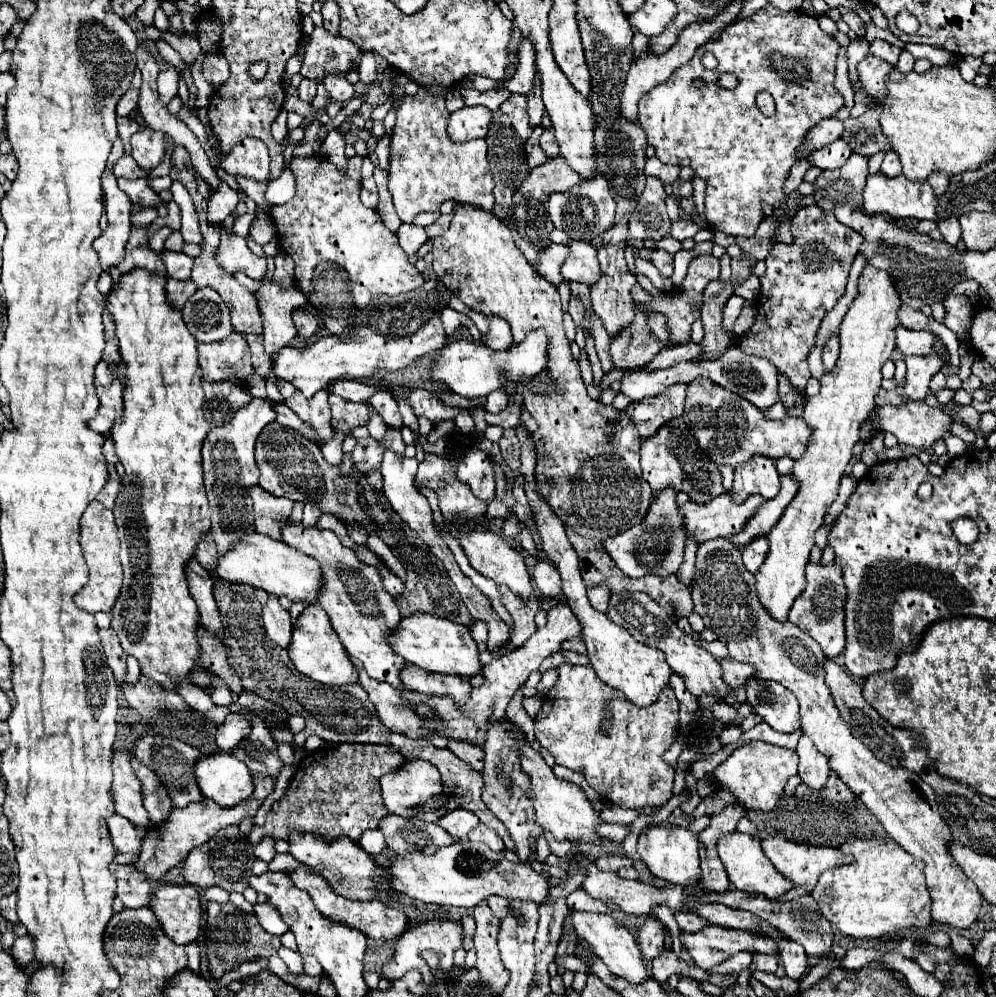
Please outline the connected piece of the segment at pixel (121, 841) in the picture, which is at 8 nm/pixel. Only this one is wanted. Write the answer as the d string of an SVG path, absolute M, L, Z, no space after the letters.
M112 814L110 818L106 818L106 824L114 846L118 848L114 862L134 864L136 858L140 856L140 846L142 846L142 840L146 838L146 830L140 830L140 826L134 826L132 822L128 822L118 814Z

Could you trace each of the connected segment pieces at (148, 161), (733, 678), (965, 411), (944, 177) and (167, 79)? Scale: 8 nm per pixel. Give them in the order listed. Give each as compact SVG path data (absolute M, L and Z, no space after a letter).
M138 120L140 130L132 136L132 158L138 162L138 166L152 170L160 164L160 160L166 154L164 148L164 134L154 132L144 126L142 120Z
M726 658L726 660L720 660L722 668L724 668L724 680L726 684L730 684L732 688L738 688L742 686L748 678L754 678L756 676L756 668L752 668L750 664L742 664L734 658Z
M972 406L956 408L956 416L958 416L958 420L962 420L968 428L972 428L972 430L980 430L980 414L978 414Z
M930 174L930 176L926 178L926 182L932 186L932 190L934 190L936 194L944 194L944 192L946 192L948 180L950 180L948 174Z
M174 66L166 68L158 76L158 94L164 104L168 104L178 94L178 70Z

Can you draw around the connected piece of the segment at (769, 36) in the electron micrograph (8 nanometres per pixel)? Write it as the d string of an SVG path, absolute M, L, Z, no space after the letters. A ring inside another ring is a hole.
M766 6L754 16L726 26L718 42L700 46L688 64L674 70L664 84L658 84L640 98L638 120L648 134L648 144L656 150L656 158L666 164L680 164L686 160L696 176L706 180L706 218L710 230L720 230L730 236L754 236L764 218L762 202L768 200L772 208L782 202L782 184L804 136L820 120L832 118L834 112L844 106L842 96L836 94L834 88L838 50L838 42L818 26L816 18L806 16L802 10L782 12ZM706 52L716 56L718 68L706 70L702 66L702 56ZM724 72L732 72L738 78L734 90L726 90L718 84ZM696 80L702 82L700 88L694 86ZM762 90L772 94L776 102L776 112L772 116L764 116L756 106L756 94Z

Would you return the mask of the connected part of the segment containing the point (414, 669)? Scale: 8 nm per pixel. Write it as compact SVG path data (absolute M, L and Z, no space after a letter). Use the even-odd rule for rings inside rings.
M406 662L406 666L400 670L400 680L406 690L432 696L448 696L460 706L470 698L470 682L466 676L432 674L430 670L420 670L418 666Z

